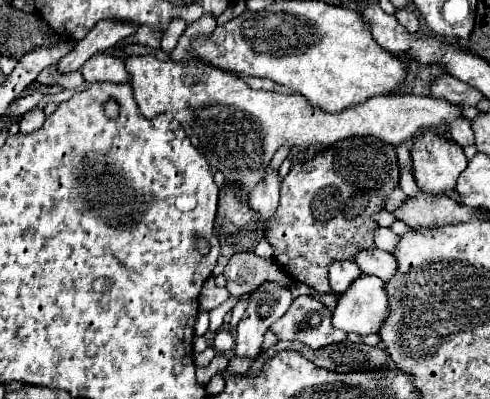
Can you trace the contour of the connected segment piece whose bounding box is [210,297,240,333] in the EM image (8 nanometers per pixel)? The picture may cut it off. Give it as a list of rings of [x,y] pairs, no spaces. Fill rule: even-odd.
[[[230,297],[226,303],[222,303],[220,307],[216,307],[216,309],[210,311],[210,331],[212,331],[212,333],[222,327],[224,315],[226,315],[228,311],[232,311],[232,307],[234,307],[238,301],[240,301],[240,297]]]

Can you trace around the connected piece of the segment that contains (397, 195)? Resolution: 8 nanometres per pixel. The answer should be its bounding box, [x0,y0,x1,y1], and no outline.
[386,189,406,211]

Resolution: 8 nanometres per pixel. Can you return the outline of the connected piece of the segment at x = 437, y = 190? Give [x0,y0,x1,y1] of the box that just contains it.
[412,131,468,195]

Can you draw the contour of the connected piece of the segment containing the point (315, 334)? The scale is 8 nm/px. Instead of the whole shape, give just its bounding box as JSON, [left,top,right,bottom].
[270,295,346,349]

